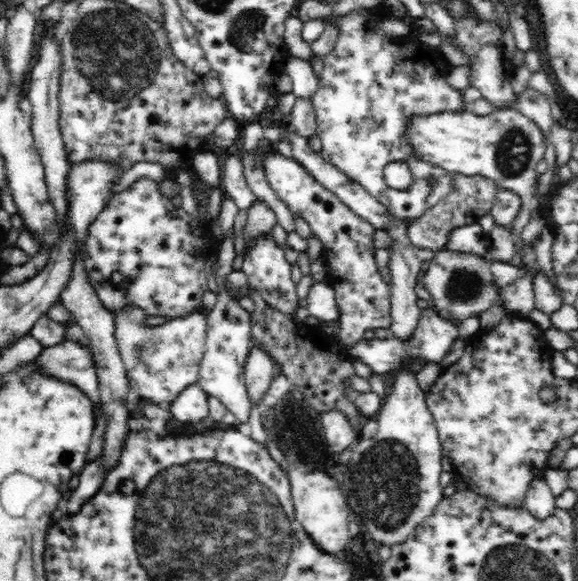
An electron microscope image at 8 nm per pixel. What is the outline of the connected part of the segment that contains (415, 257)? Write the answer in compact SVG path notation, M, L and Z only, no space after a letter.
M391 215L390 226L384 229L392 239L392 244L387 249L391 261L389 261L388 274L385 276L392 292L392 302L390 303L392 322L389 329L397 339L405 340L405 342L409 342L410 337L413 336L422 311L418 305L417 293L415 293L415 285L417 285L419 273L421 273L421 266L426 261L431 261L436 254L431 249L415 247L407 235L407 225L408 221Z

